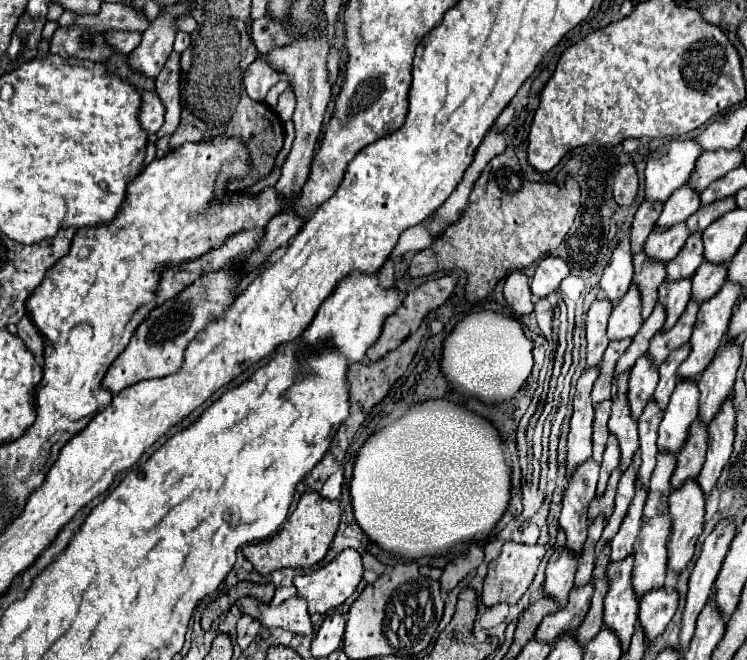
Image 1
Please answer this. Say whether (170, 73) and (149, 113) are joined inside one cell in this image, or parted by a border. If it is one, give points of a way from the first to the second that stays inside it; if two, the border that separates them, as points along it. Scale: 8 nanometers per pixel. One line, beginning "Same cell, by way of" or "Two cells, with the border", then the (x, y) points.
Two cells, with the border (155, 91), (158, 93), (165, 108), (164, 124), (162, 124), (157, 134)

